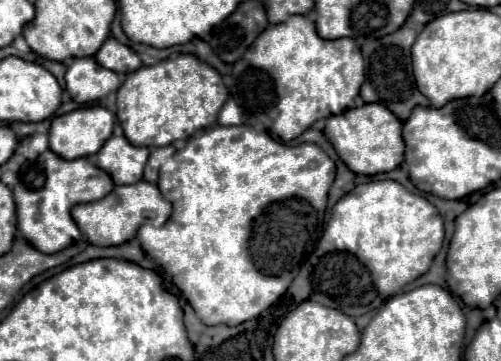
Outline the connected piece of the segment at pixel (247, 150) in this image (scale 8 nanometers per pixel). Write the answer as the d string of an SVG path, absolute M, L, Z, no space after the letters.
M214 125L214 127L208 127L208 129L200 131L198 137L188 139L186 147L176 151L160 167L158 189L162 191L164 199L174 203L174 217L170 215L170 219L158 229L152 227L152 225L142 225L138 229L136 237L138 237L140 245L142 245L142 249L146 251L146 255L152 257L172 277L172 283L188 299L188 303L192 305L192 309L196 311L196 315L198 315L198 319L202 323L234 327L234 325L240 325L240 323L244 323L248 319L258 317L262 311L266 311L280 302L287 293L288 285L298 275L300 259L302 259L302 253L304 253L304 245L310 239L310 233L314 233L314 229L318 227L318 223L322 223L322 215L324 215L326 203L328 203L328 189L330 189L332 181L334 181L334 173L336 173L334 161L314 143L301 143L290 147L289 144L276 141L274 137L270 137L266 131L256 131L254 127L248 127L248 125L238 125L238 127Z

